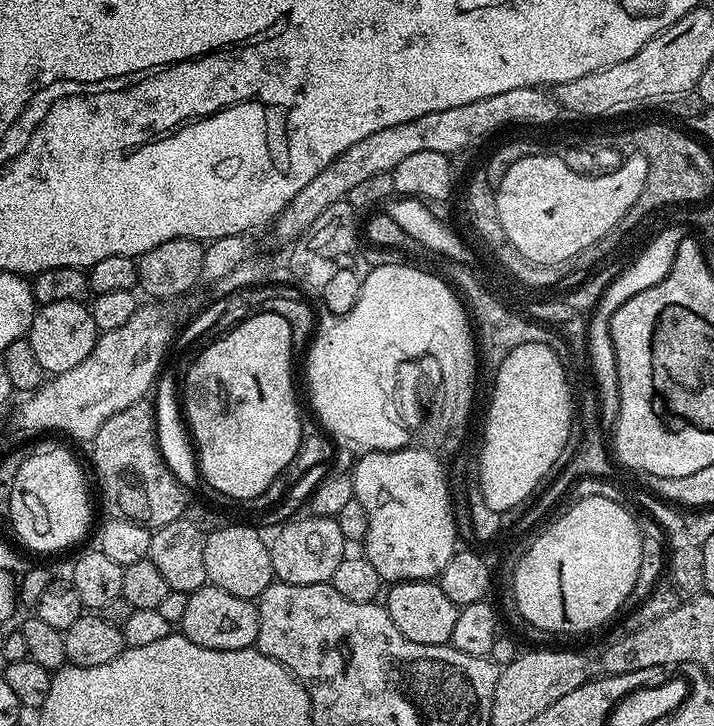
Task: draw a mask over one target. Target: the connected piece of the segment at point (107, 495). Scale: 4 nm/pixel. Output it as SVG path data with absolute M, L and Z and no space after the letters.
M145 398L118 410L96 432L90 441L92 468L96 471L94 484L100 487L100 500L107 515L158 529L181 519L190 503L185 485L170 470L160 452L156 438L156 409L151 399Z

